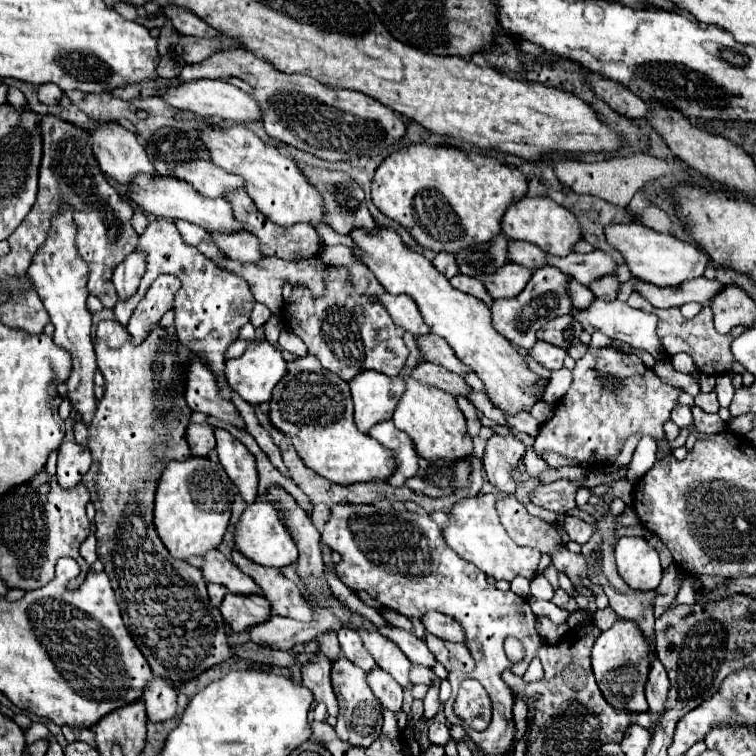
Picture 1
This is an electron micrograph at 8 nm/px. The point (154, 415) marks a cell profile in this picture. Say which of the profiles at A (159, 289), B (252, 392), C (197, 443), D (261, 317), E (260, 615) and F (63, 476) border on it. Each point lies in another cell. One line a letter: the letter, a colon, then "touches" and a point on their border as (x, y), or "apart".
A: touches (143, 339)
B: apart
C: touches (186, 439)
D: apart
E: touches (221, 615)
F: touches (89, 454)

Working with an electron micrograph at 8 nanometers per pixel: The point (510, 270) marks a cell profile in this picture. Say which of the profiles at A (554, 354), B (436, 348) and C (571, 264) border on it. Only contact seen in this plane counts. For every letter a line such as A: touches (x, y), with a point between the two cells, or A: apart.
A: apart
B: apart
C: apart

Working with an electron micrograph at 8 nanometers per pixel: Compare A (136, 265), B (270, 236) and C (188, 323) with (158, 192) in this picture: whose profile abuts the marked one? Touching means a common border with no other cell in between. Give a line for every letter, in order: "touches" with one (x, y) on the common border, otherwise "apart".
A: apart
B: touches (232, 212)
C: touches (164, 218)

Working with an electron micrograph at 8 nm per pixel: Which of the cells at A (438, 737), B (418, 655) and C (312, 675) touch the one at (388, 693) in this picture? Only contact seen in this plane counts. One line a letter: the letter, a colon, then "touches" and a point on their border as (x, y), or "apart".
A: apart
B: apart
C: apart

